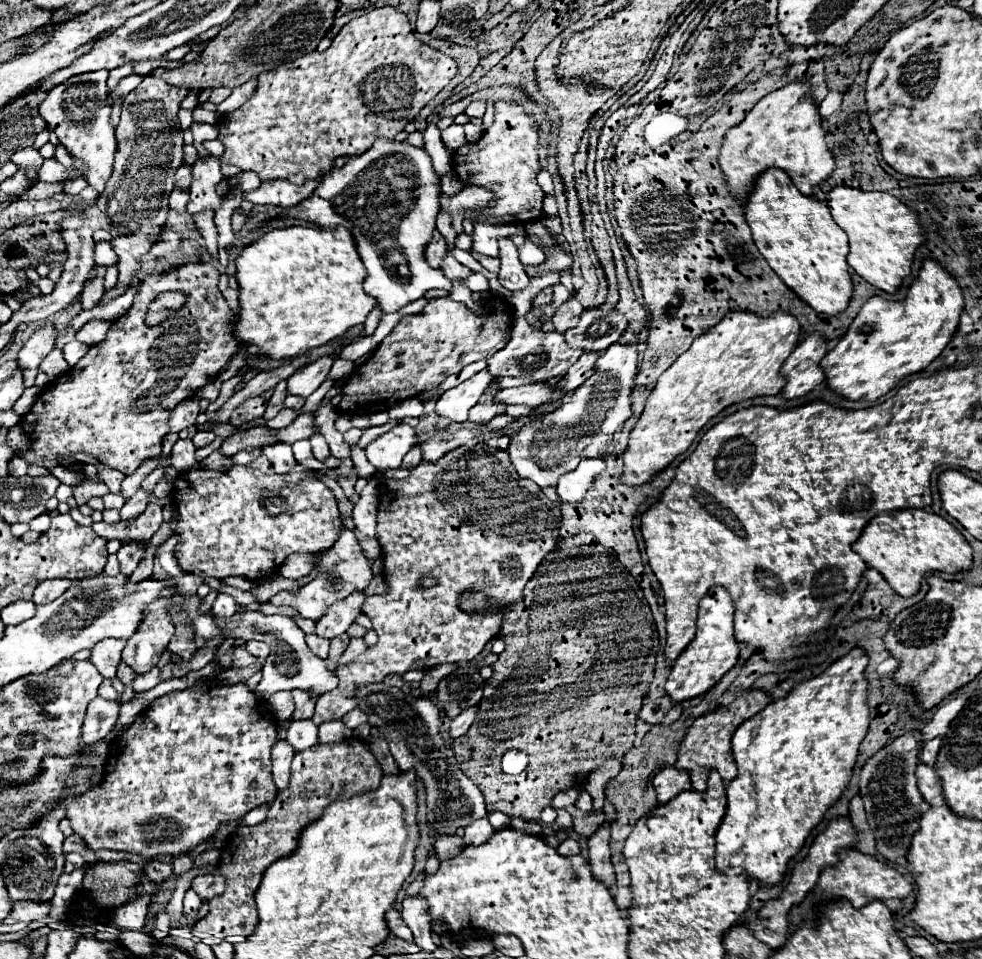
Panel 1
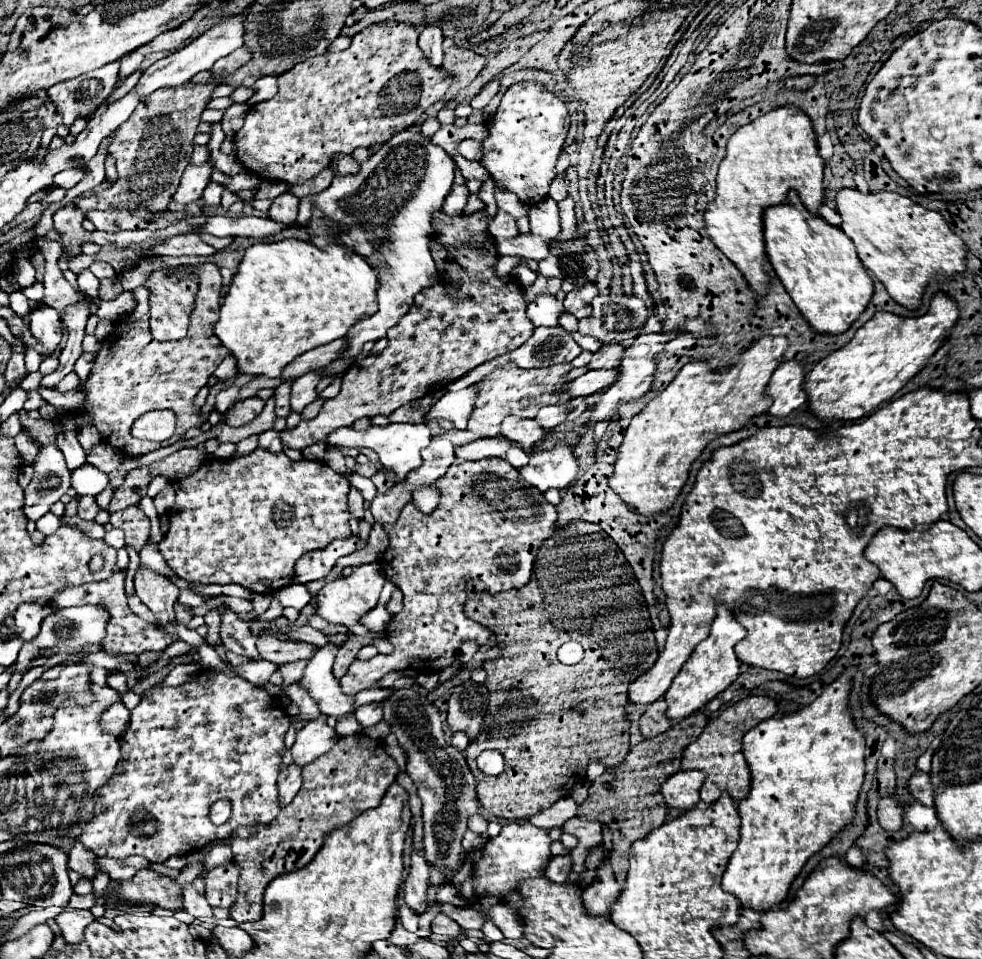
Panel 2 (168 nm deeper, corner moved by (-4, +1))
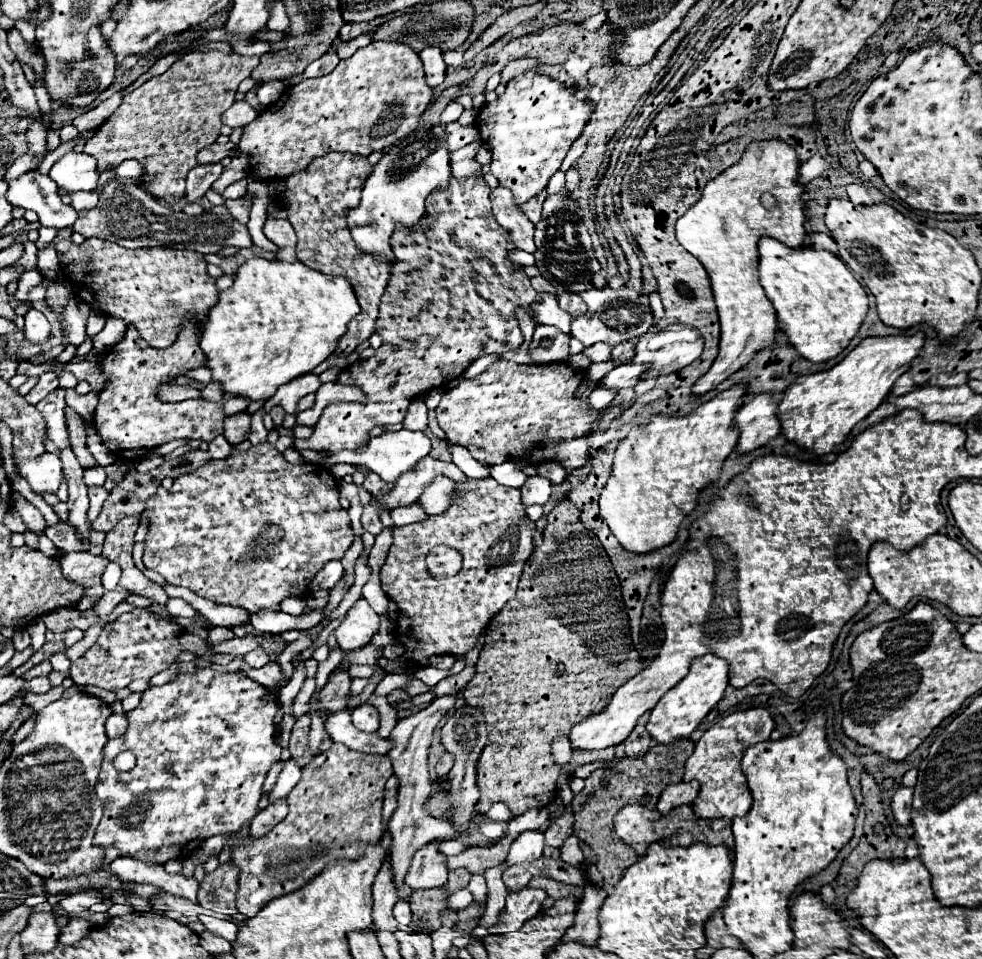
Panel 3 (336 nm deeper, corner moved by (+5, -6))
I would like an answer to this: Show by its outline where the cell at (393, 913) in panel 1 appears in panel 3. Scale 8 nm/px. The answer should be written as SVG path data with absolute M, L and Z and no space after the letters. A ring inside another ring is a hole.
M399 900L399 902L395 904L393 914L395 914L395 920L397 920L405 930L409 930L409 924L411 924L411 908L409 908L409 900Z

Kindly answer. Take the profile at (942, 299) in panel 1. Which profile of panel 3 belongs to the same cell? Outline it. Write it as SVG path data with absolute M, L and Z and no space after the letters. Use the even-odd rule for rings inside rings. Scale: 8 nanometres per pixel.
M917 332L915 336L865 338L831 370L799 376L793 380L777 406L777 418L781 420L783 436L817 456L833 452L835 446L845 442L853 426L867 418L887 398L895 380L909 370L923 342L923 332Z

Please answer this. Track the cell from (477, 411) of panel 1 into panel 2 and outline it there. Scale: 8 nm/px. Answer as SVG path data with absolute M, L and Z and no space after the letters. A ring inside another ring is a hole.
M506 365L502 369L494 369L480 381L480 393L474 403L474 413L468 421L468 429L480 437L496 437L500 435L500 423L506 415L536 417L538 409L544 405L564 405L570 397L556 395L554 389L568 381L564 375L570 369L572 365L552 365L550 369L518 369L516 365Z

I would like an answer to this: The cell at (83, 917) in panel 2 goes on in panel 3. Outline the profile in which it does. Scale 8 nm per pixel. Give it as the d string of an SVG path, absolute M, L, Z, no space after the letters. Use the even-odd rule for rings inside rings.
M89 890L89 892L77 892L77 894L71 894L67 898L61 900L61 908L65 914L69 912L85 912L89 910L91 904L97 904L97 902L103 902L103 892L99 890Z

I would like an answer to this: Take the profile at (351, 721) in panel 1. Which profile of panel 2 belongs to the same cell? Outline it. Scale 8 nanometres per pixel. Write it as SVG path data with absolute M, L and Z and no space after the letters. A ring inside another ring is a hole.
M370 703L370 705L362 705L356 709L356 719L362 727L372 727L382 719L382 709L378 703Z

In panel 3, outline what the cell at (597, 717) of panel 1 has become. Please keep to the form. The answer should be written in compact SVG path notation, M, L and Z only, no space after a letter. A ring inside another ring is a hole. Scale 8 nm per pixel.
M487 744L485 752L481 754L479 766L477 766L477 780L479 780L479 790L481 790L481 800L477 802L475 812L477 814L487 814L489 808L495 802L507 804L513 816L525 814L529 808L545 808L551 804L557 796L557 778L559 774L573 774L577 766L583 766L587 762L597 762L597 760L613 760L615 750L607 748L605 752L573 752L573 758L567 766L557 766L553 762L553 756L533 752L529 744L523 746L503 746L503 744Z

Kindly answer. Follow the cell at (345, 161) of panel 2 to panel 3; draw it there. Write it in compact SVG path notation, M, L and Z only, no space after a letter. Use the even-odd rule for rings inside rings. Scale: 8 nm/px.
M329 152L327 156L313 160L305 172L295 172L293 176L289 176L285 180L285 190L277 196L279 208L287 210L287 218L299 238L295 246L297 260L309 266L311 270L329 276L347 278L355 290L361 312L349 322L349 332L341 338L337 354L355 352L355 348L373 334L379 316L377 306L381 302L381 296L387 288L391 274L391 264L389 264L391 260L361 252L355 246L345 222L345 212L359 206L361 188L365 186L365 180L371 176L371 172L373 164L369 164L365 156L347 154L347 152Z

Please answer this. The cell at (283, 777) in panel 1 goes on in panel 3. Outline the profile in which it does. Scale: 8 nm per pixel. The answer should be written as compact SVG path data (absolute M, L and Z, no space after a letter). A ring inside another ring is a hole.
M281 800L281 804L269 804L263 812L259 812L251 820L251 838L267 836L285 816L287 816L287 802L285 800Z

